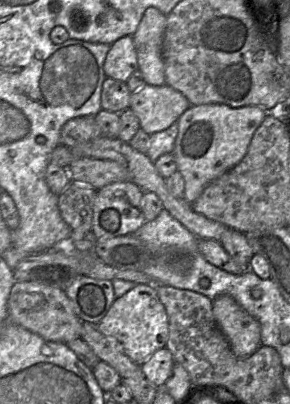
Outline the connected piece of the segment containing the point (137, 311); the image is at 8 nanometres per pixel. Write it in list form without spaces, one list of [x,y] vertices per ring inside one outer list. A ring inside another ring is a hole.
[[[137,284],[116,298],[96,327],[100,333],[117,342],[124,353],[140,366],[157,350],[166,347],[169,335],[168,316],[154,284]]]

